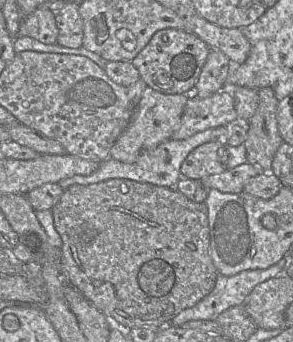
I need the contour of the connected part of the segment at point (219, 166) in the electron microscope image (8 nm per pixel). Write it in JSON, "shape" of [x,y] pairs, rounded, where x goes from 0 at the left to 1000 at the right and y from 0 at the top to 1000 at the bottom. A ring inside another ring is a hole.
{"shape":[[[710,412],[655,439],[621,474],[621,520],[686,529],[693,520],[775,497],[775,430]]]}

